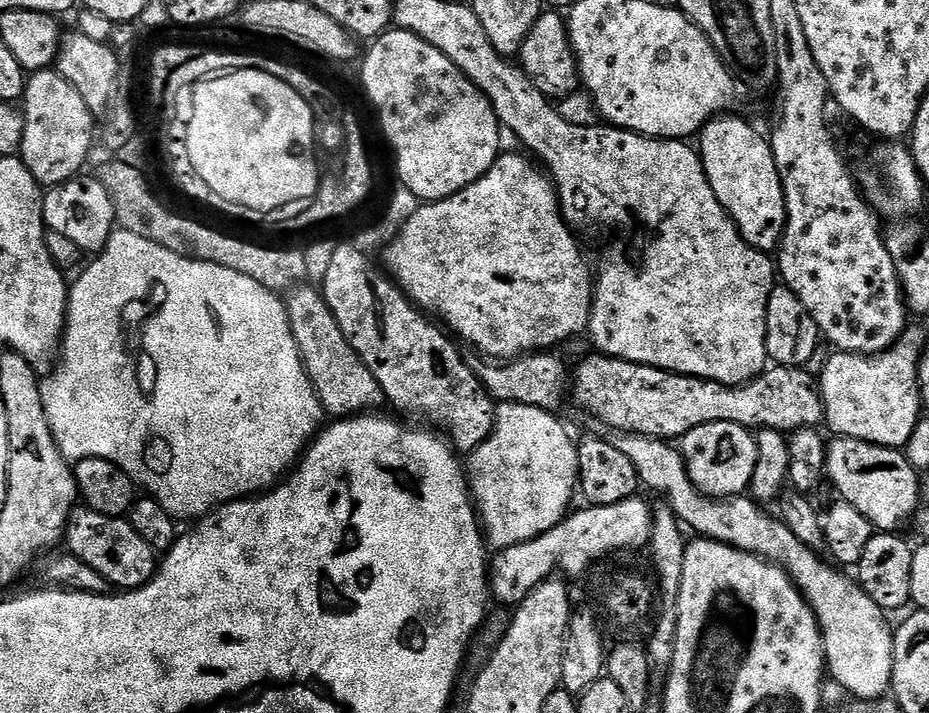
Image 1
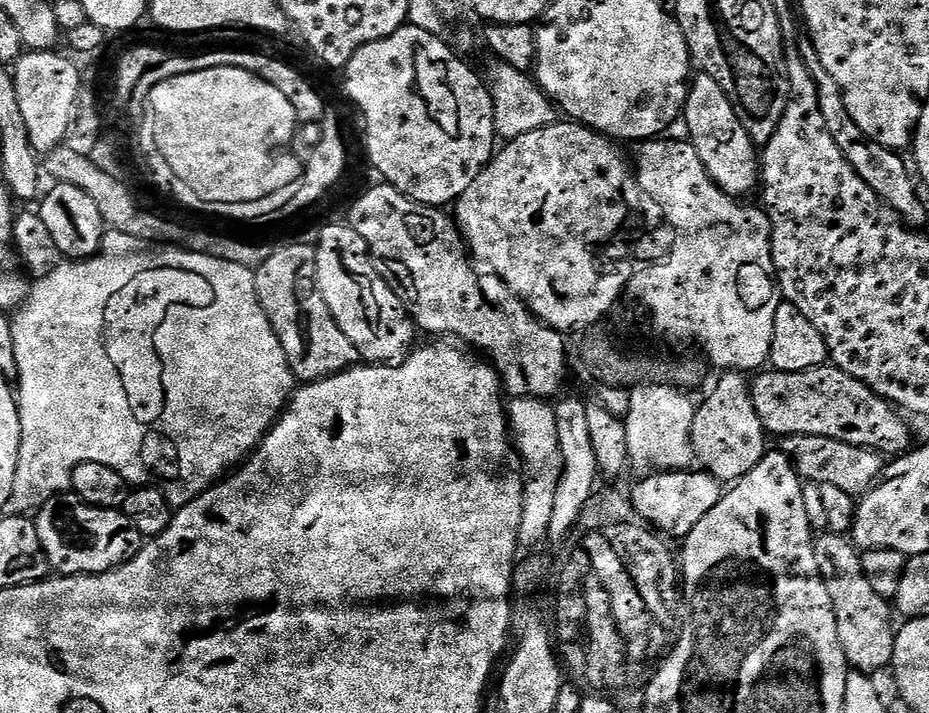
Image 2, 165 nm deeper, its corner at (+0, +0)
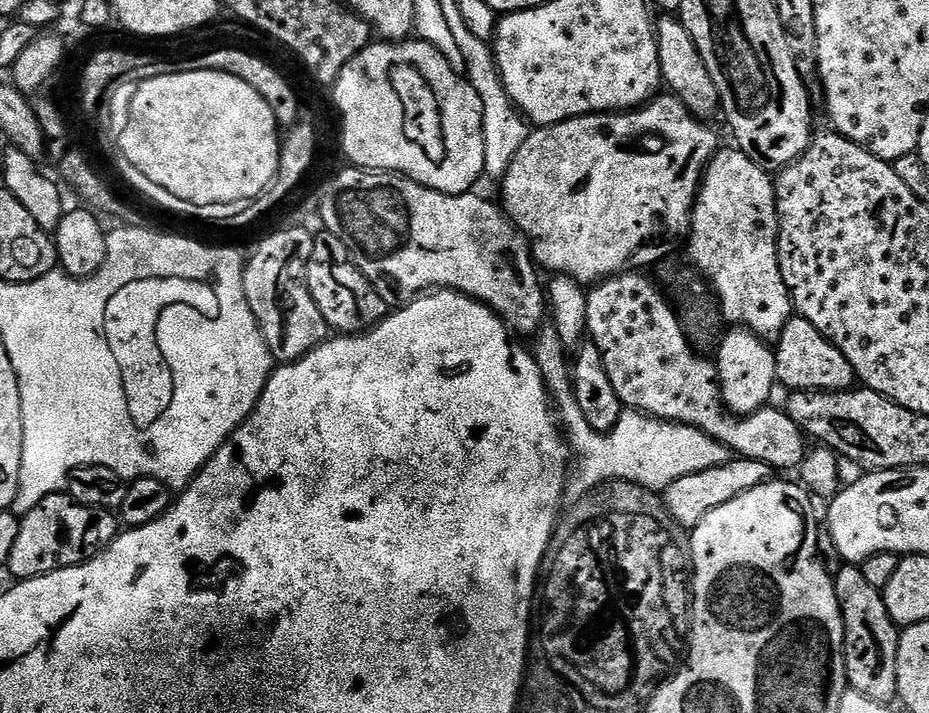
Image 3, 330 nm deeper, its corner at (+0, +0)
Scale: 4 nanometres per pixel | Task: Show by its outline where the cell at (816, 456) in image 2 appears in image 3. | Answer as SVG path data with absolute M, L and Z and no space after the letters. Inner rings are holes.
M633 270L625 271L619 276L609 276L608 279L600 281L599 284L587 289L588 301L586 302L586 322L588 323L587 335L590 337L590 343L598 346L598 351L602 354L602 363L606 366L606 374L610 378L610 382L614 385L614 394L618 394L621 405L625 409L634 412L643 412L646 416L655 416L658 420L671 420L673 424L685 424L691 428L702 430L710 438L714 438L719 444L725 444L728 447L729 453L735 454L737 457L745 460L757 460L758 462L766 462L774 470L780 468L799 469L800 464L804 461L804 453L806 451L806 434L794 421L788 417L787 411L780 412L773 406L765 406L759 408L754 414L749 416L735 417L731 412L724 407L724 399L720 397L720 381L716 374L715 363L707 355L698 354L696 349L692 347L691 342L686 338L686 334L682 330L682 326L676 317L675 307L670 303L667 296L658 287L655 279L651 275L639 276Z

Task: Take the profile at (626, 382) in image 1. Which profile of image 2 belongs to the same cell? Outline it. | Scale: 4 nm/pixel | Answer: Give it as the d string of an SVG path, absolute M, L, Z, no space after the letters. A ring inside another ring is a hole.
M825 366L801 372L764 370L755 379L751 381L750 391L752 399L756 402L756 413L762 422L765 433L772 435L773 432L776 438L814 434L822 438L834 438L838 442L846 442L850 446L873 448L881 454L889 454L888 452L904 454L913 447L912 428L903 420L905 417L883 396L870 390L870 386L858 382L858 378L846 374L841 368Z

